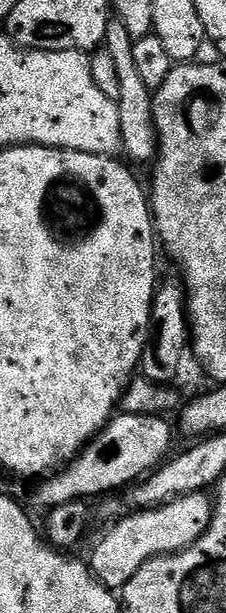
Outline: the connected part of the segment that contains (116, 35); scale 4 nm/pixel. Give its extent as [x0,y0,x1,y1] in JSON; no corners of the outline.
[105,18,159,165]

